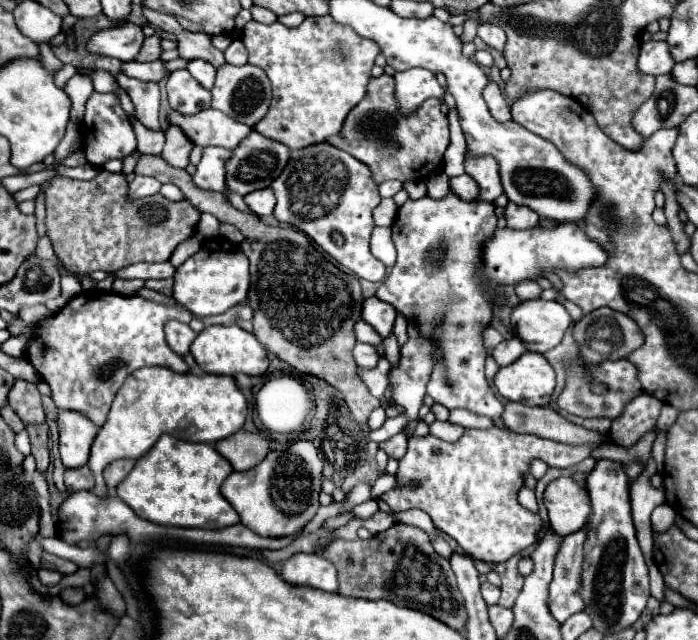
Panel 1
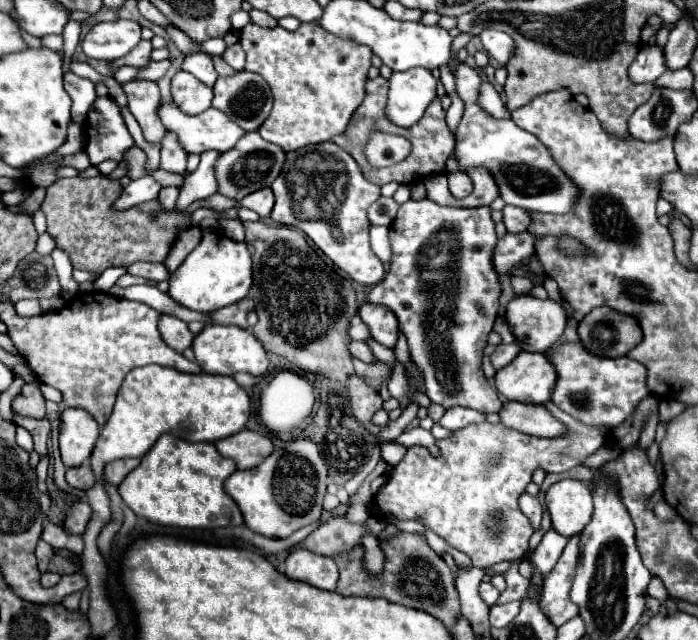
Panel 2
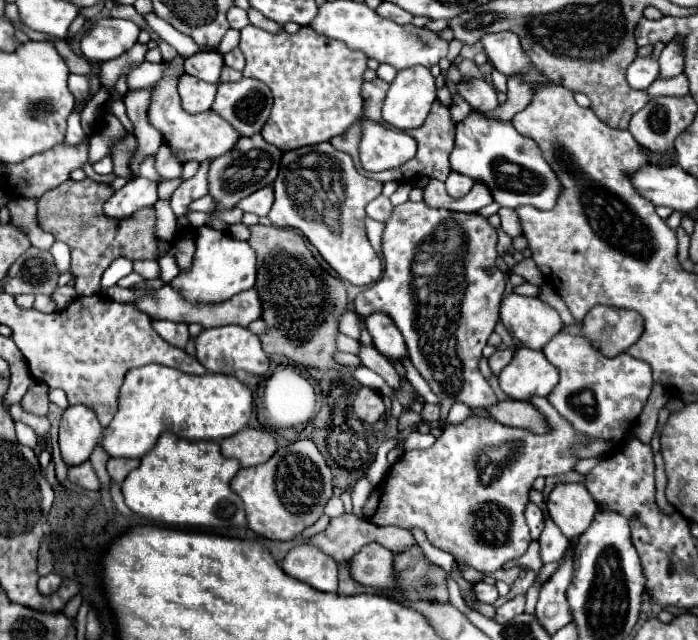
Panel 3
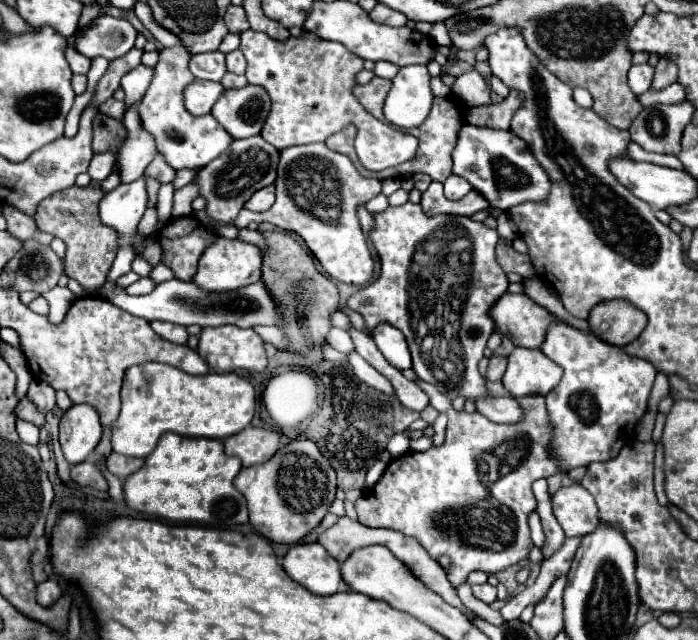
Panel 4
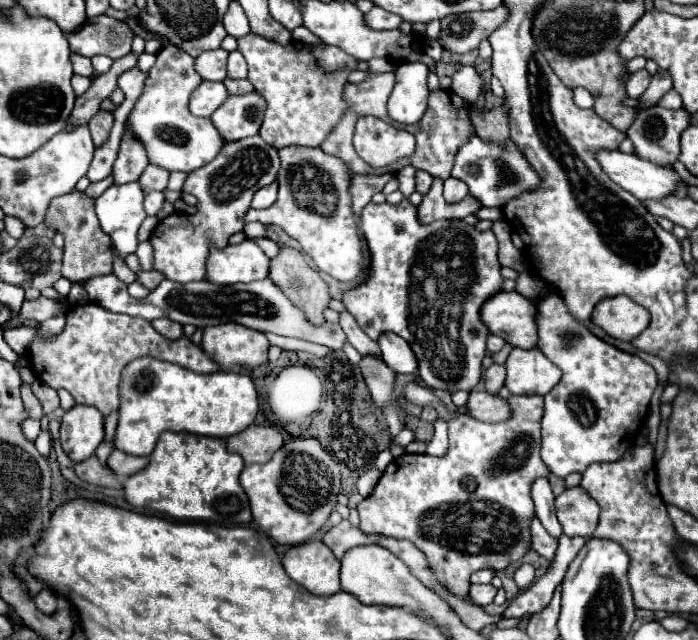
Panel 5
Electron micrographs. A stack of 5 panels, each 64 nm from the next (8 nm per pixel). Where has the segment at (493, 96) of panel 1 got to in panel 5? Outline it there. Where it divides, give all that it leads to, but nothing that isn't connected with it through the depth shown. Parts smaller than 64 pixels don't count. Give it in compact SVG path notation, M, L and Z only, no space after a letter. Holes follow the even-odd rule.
M462 66L454 76L452 76L452 86L450 90L454 94L458 94L460 98L468 100L470 104L474 104L480 94L484 92L482 90L482 78L478 76L478 72L472 68L472 66Z

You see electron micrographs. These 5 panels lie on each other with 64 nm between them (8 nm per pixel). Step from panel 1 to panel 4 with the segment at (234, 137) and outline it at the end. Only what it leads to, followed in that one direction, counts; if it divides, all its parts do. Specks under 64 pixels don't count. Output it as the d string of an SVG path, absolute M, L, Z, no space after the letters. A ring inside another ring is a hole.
M182 46L162 50L160 60L154 68L154 80L140 104L142 126L156 138L158 152L164 154L166 162L176 170L202 168L214 158L218 158L232 144L232 136L228 136L228 132L224 132L224 128L216 124L216 118L212 114L198 118L186 112L182 100L182 88L194 78L192 72L188 70L188 60L190 54Z

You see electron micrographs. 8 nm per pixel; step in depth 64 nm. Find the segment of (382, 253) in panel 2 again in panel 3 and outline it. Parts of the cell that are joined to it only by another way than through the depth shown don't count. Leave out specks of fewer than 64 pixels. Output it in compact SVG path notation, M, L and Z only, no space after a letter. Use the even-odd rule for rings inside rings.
M366 218L366 234L368 234L368 240L370 240L372 248L374 248L378 254L382 254L382 250L380 250L380 242L382 242L382 230L384 230L384 226L382 226L380 222Z

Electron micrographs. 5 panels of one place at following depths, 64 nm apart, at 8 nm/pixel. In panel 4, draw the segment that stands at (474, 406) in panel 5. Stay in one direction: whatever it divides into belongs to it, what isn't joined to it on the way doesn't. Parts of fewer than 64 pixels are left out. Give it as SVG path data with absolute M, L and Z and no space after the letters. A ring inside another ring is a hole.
M482 398L476 400L476 410L490 418L492 422L502 422L502 424L518 424L524 418L524 410L514 398Z

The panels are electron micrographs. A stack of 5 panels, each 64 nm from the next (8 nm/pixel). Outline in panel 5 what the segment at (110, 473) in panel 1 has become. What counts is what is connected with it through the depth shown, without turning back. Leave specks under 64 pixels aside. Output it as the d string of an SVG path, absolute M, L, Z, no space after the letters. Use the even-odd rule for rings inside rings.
M112 450L110 458L108 458L108 468L112 468L112 472L116 472L116 476L120 476L122 480L140 472L146 464L148 464L148 458L130 456L130 454L124 454L120 450Z

